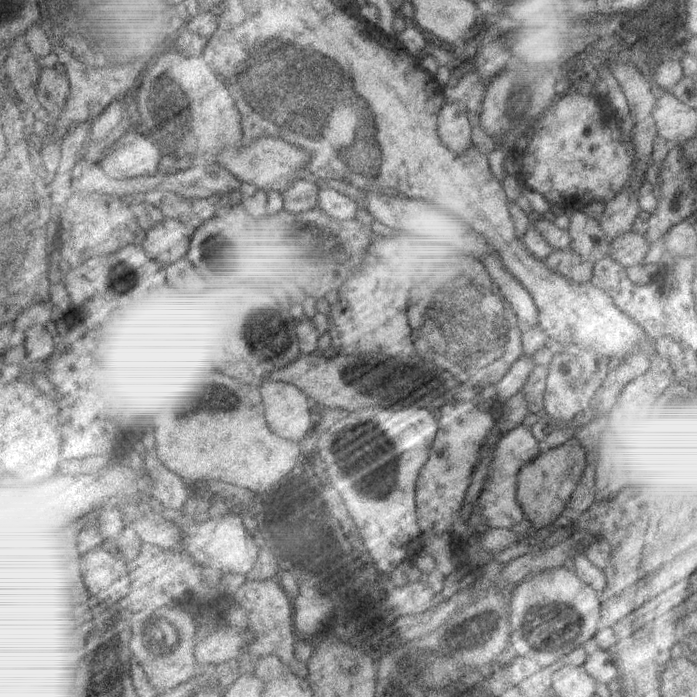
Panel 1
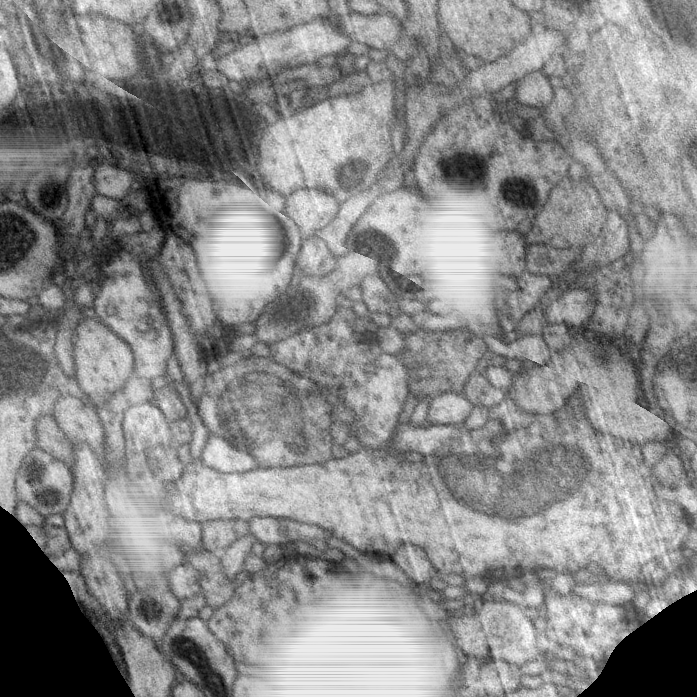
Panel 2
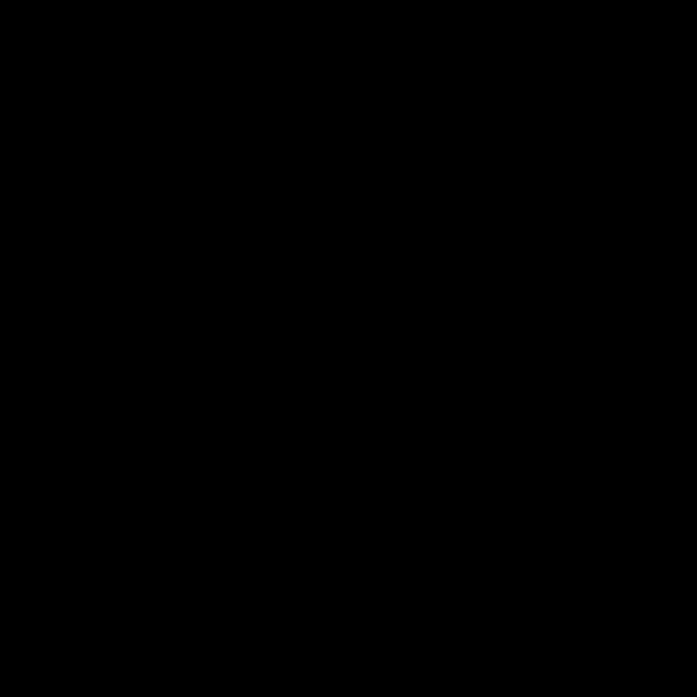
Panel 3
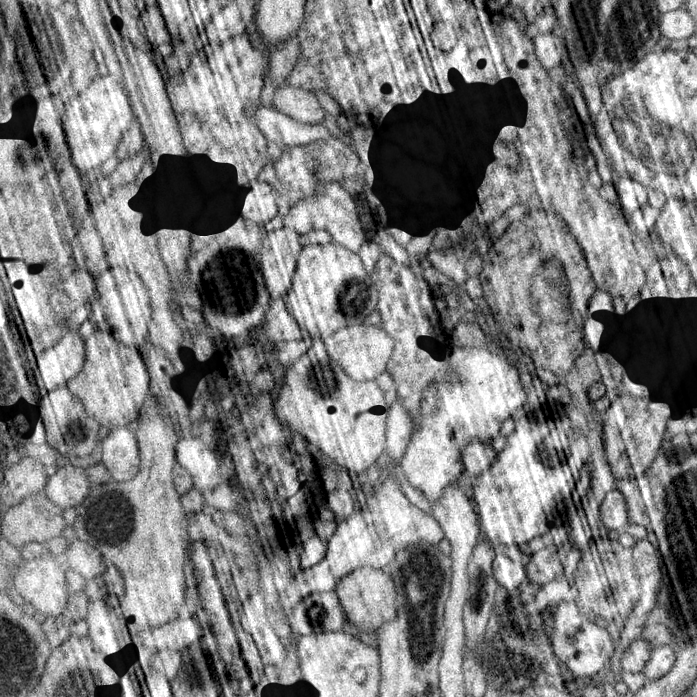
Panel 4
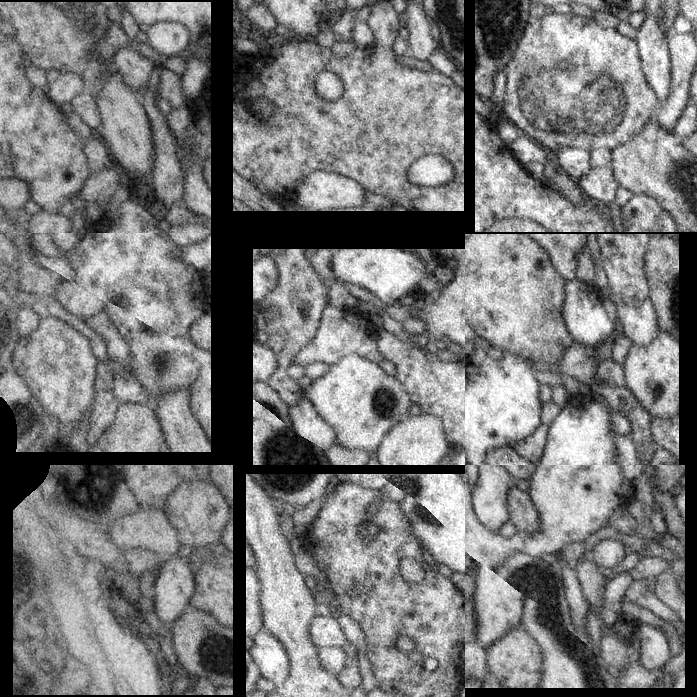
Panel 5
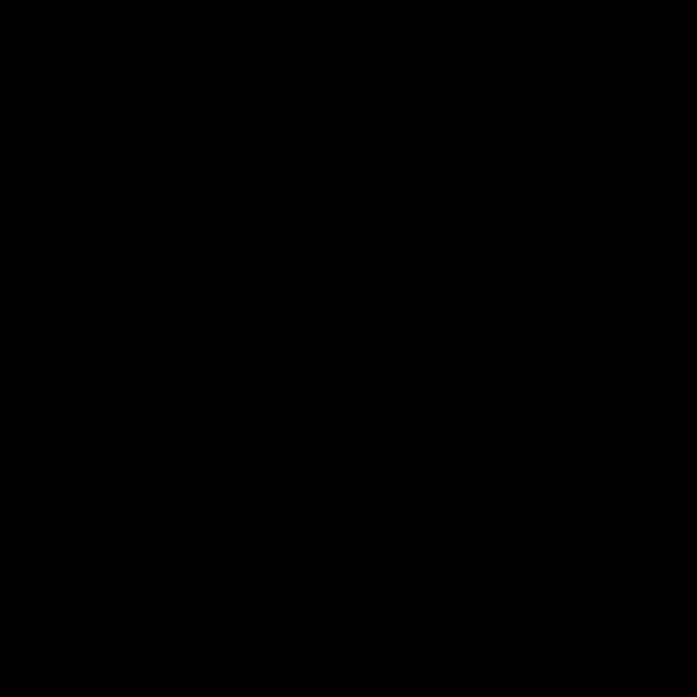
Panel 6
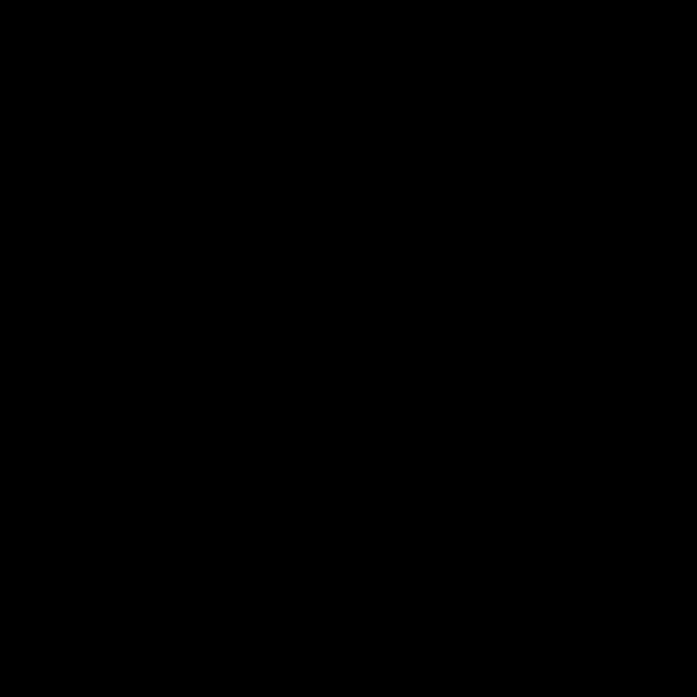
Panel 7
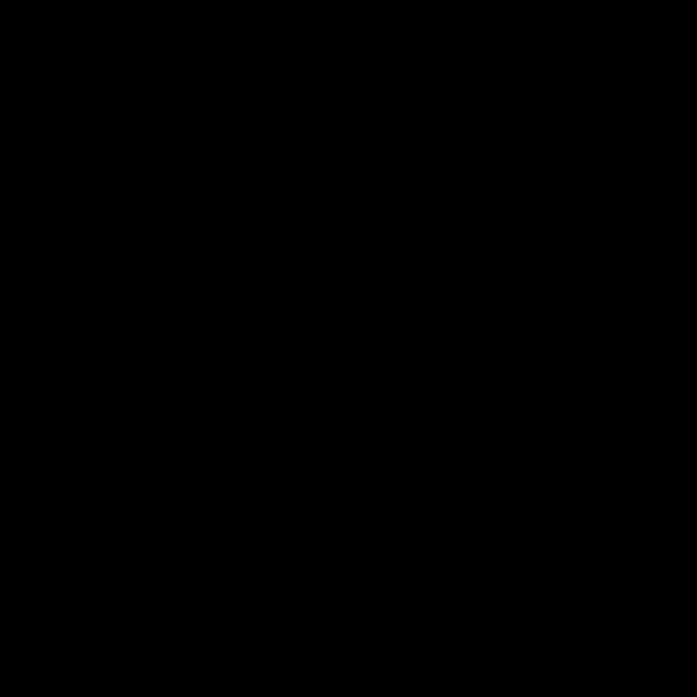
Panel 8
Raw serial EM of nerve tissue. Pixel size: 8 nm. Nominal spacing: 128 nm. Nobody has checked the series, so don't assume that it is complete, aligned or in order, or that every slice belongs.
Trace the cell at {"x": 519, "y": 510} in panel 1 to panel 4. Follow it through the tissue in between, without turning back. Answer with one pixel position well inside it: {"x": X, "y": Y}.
{"x": 527, "y": 493}

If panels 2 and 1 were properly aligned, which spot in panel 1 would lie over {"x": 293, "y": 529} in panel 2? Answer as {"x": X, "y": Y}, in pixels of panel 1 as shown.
{"x": 525, "y": 216}

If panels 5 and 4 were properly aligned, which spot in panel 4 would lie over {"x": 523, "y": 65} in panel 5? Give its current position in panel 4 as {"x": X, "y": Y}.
{"x": 629, "y": 73}

